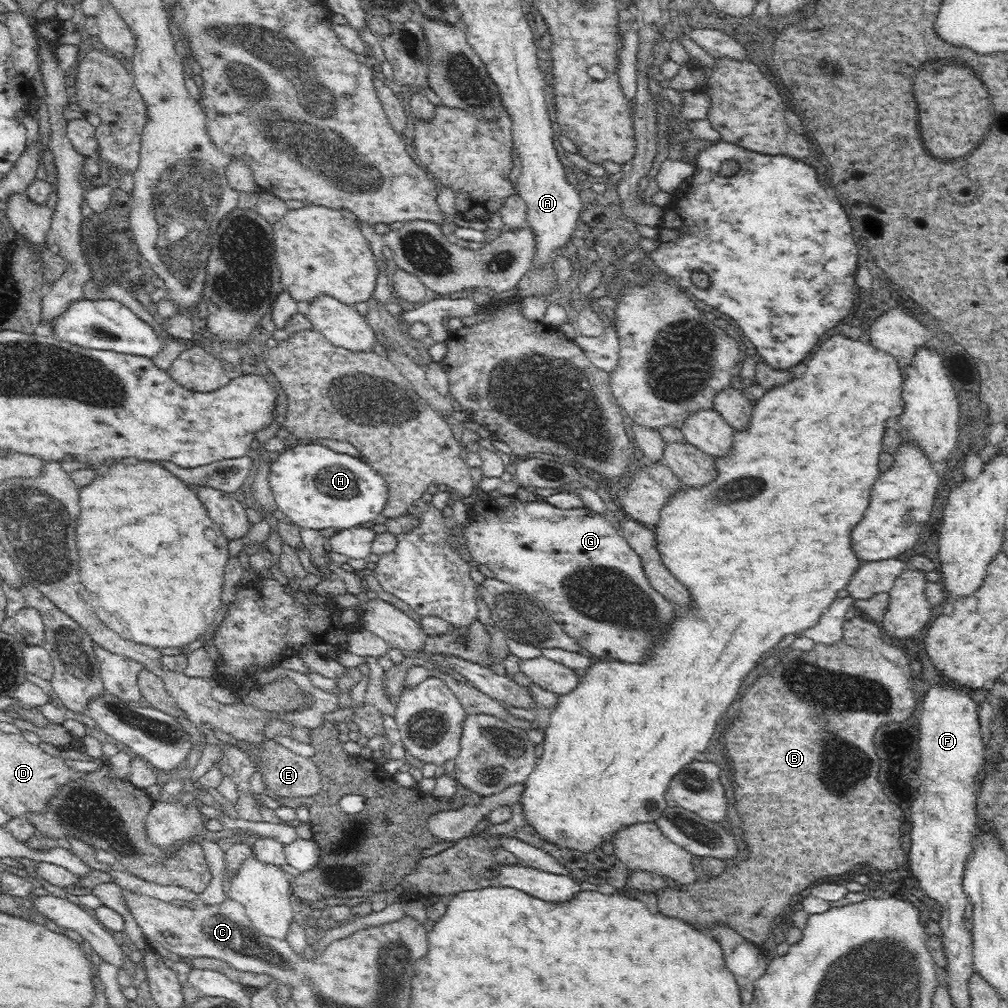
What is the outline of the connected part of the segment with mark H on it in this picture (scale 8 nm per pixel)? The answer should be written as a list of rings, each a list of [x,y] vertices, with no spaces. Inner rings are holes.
[[[296,445],[271,464],[270,486],[279,510],[302,528],[319,530],[329,539],[337,530],[371,525],[384,511],[389,487],[360,457],[340,454],[322,445]]]

